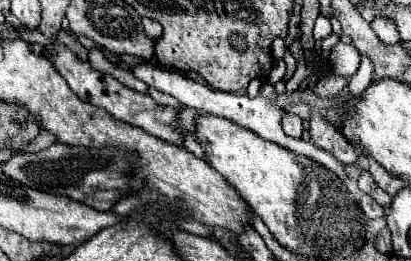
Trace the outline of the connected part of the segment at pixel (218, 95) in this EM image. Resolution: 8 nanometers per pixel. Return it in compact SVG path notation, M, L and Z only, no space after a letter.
M146 63L146 65L134 65L134 67L132 67L132 73L134 73L138 79L142 79L146 85L156 87L156 89L160 89L160 91L164 91L164 93L176 97L176 99L180 101L180 105L194 107L194 109L198 109L198 111L202 111L202 113L210 113L210 115L218 115L218 117L230 119L230 121L234 121L234 123L238 123L238 125L242 125L242 127L254 131L256 135L260 135L260 137L266 139L266 141L272 141L272 143L276 143L276 145L282 145L284 149L288 149L288 151L292 151L292 153L304 155L304 157L308 157L308 159L312 159L312 161L324 165L326 169L330 169L332 173L336 173L342 181L348 181L348 173L346 173L344 165L338 163L328 151L324 151L324 149L320 149L320 147L316 147L316 145L312 145L312 143L308 143L308 141L304 141L304 139L292 139L292 137L288 137L288 135L282 131L280 111L284 111L284 109L278 107L276 101L274 101L274 99L278 97L278 93L276 93L276 87L274 87L272 83L264 83L264 85L260 87L260 95L258 95L256 99L250 99L248 95L236 95L236 93L226 93L226 91L214 91L214 89L210 89L210 87L206 87L206 85L200 85L200 83L188 79L188 77L182 77L178 71L160 69L160 67L150 65L150 63Z

